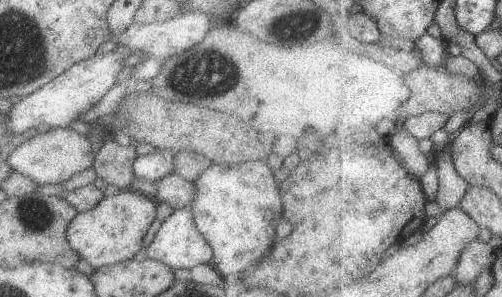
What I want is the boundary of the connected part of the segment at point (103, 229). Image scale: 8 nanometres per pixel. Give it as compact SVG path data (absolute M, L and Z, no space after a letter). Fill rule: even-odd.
M129 189L120 190L113 196L104 196L93 208L77 213L73 220L70 220L65 231L66 241L80 259L84 259L94 270L99 267L111 266L131 260L141 256L142 238L146 234L150 224L155 218L155 201L141 193L130 191Z

